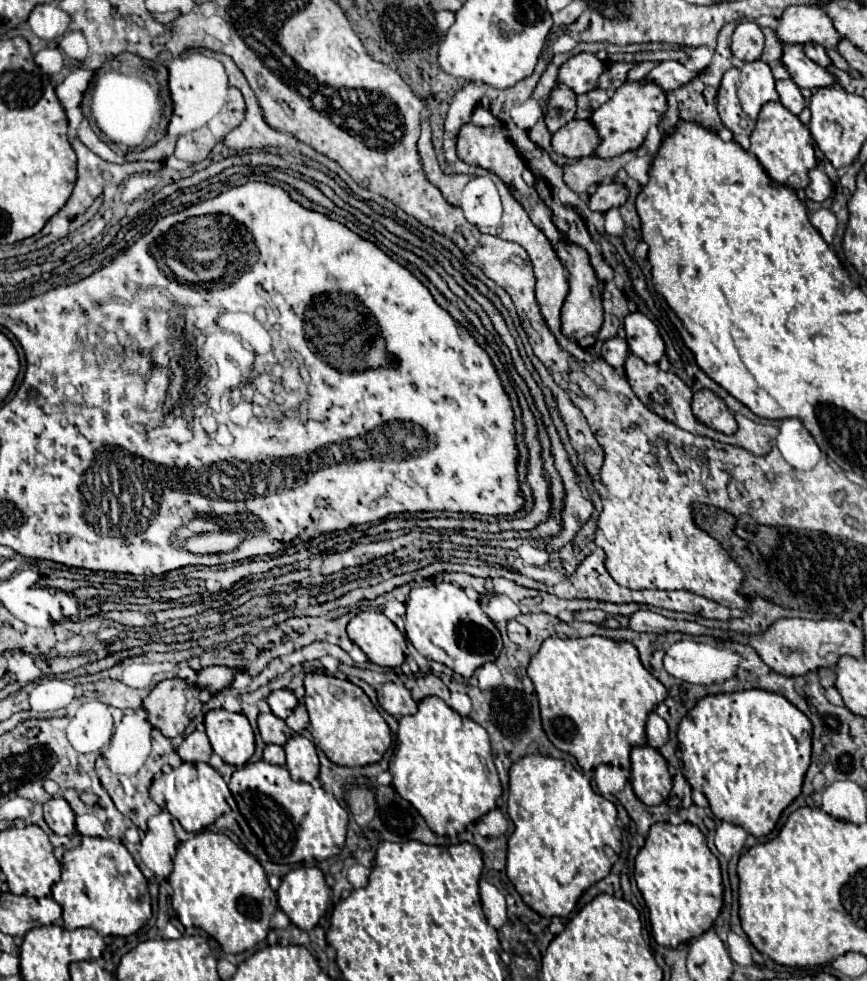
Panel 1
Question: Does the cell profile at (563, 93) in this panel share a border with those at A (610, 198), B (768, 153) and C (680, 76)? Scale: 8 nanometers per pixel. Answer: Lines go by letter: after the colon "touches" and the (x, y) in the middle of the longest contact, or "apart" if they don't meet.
A: apart
B: apart
C: apart

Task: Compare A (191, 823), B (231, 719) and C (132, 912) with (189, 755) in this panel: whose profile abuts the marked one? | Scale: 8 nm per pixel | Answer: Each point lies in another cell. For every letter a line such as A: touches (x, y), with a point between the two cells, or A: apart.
A: touches (196, 761)
B: touches (209, 741)
C: apart

